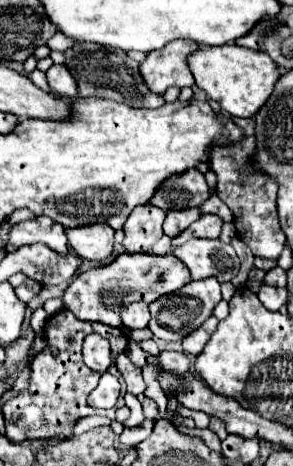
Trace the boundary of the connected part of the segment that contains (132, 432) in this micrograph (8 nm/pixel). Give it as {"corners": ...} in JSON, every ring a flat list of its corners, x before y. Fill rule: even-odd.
{"corners":[[146,420,142,426,124,428,124,432,120,436,120,442,126,444,126,446,138,446,142,440,146,440,150,436,152,426,154,426,154,420]]}

